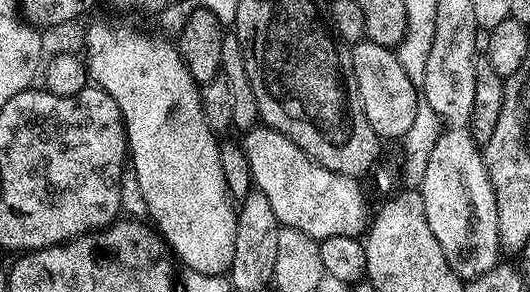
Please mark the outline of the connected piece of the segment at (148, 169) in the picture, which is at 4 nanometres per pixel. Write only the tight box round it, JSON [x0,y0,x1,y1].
[85,25,237,275]

